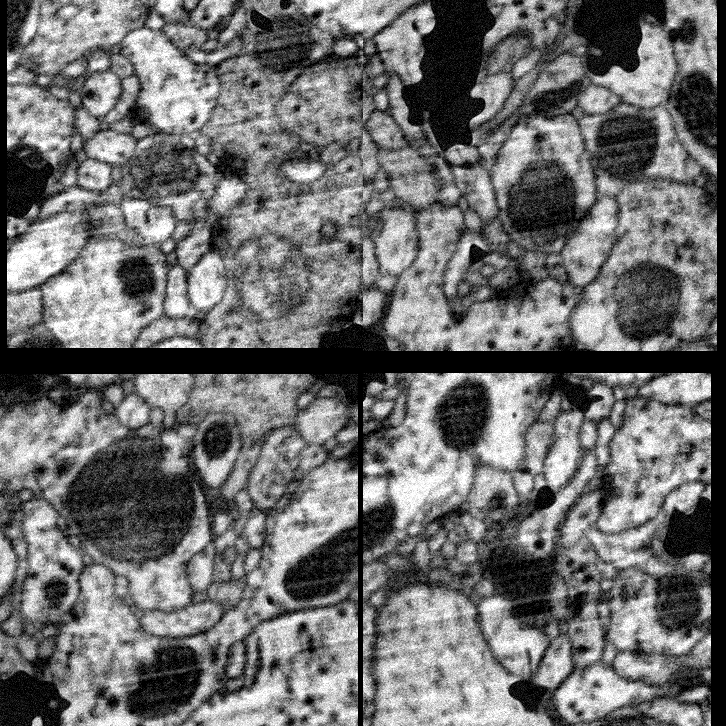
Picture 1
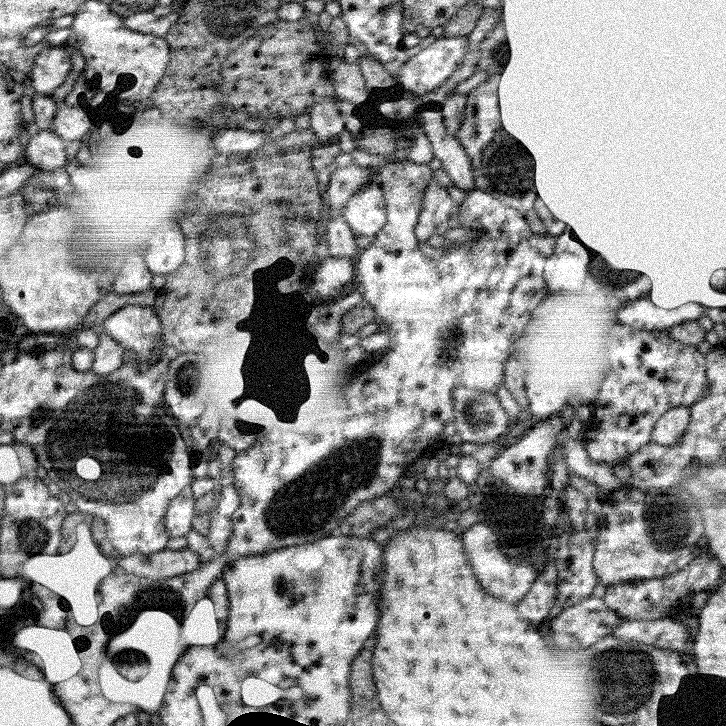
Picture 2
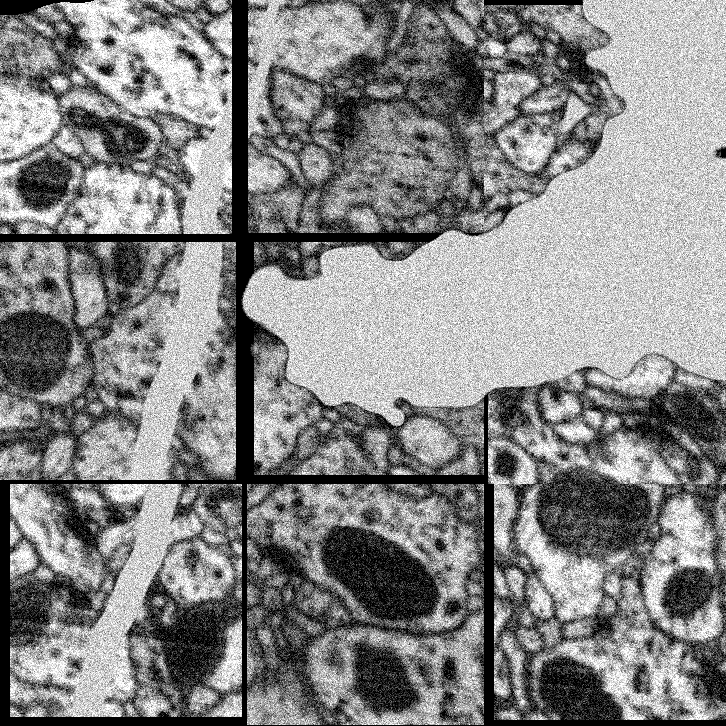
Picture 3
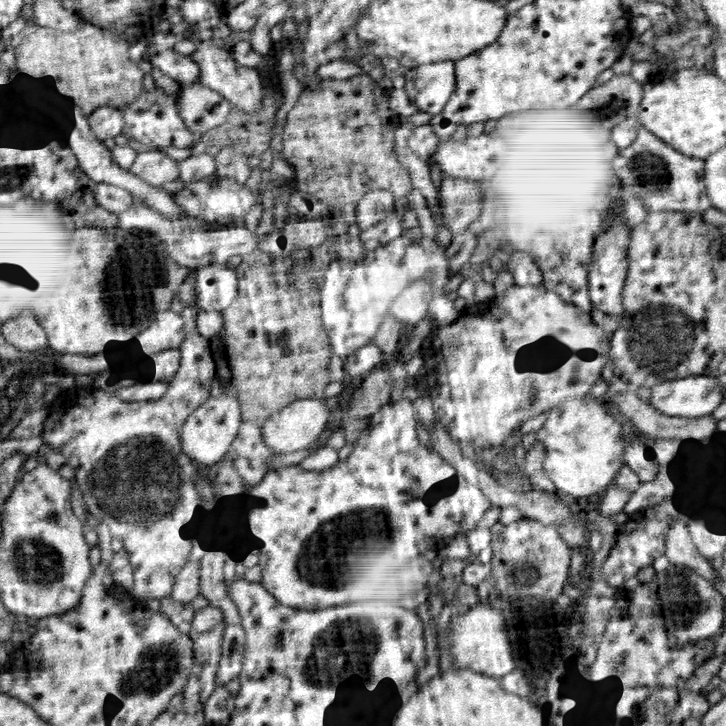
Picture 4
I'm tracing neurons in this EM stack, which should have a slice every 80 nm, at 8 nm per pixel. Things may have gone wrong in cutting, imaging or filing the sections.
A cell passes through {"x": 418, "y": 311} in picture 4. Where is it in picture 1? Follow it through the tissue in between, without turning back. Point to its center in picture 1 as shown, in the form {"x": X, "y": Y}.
{"x": 396, "y": 248}

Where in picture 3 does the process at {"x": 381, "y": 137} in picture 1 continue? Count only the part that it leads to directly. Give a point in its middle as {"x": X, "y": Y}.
{"x": 315, "y": 163}

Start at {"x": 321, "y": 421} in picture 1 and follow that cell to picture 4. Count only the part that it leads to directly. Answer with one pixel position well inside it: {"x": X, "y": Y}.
{"x": 295, "y": 427}

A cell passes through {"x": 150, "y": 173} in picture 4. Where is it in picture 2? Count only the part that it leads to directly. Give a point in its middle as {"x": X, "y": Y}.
{"x": 72, "y": 123}

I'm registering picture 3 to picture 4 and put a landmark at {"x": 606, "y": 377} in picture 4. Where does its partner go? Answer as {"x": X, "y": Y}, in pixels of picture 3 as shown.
{"x": 87, "y": 389}

